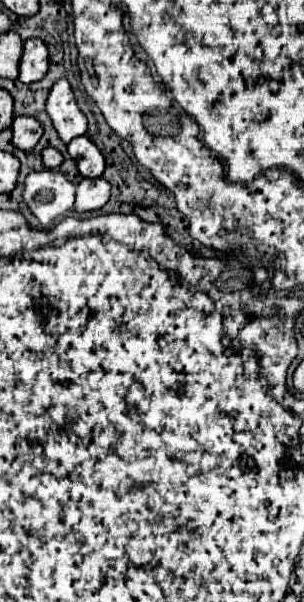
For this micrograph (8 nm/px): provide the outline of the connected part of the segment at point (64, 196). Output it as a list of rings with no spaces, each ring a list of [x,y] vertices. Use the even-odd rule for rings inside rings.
[[[40,171],[26,177],[22,199],[40,225],[48,227],[74,207],[74,191],[74,185],[62,173]]]

